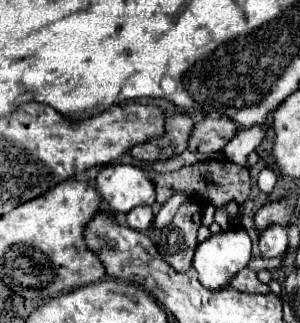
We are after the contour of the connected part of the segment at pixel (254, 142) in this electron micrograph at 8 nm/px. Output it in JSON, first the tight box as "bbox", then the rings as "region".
{"bbox":[224,126,264,168],"region":[[[252,126],[252,128],[246,128],[246,130],[240,130],[236,132],[236,136],[230,140],[230,144],[224,148],[224,156],[226,160],[238,164],[238,166],[244,166],[248,168],[248,160],[246,156],[256,150],[256,146],[260,144],[260,140],[264,138],[264,126]]]}

